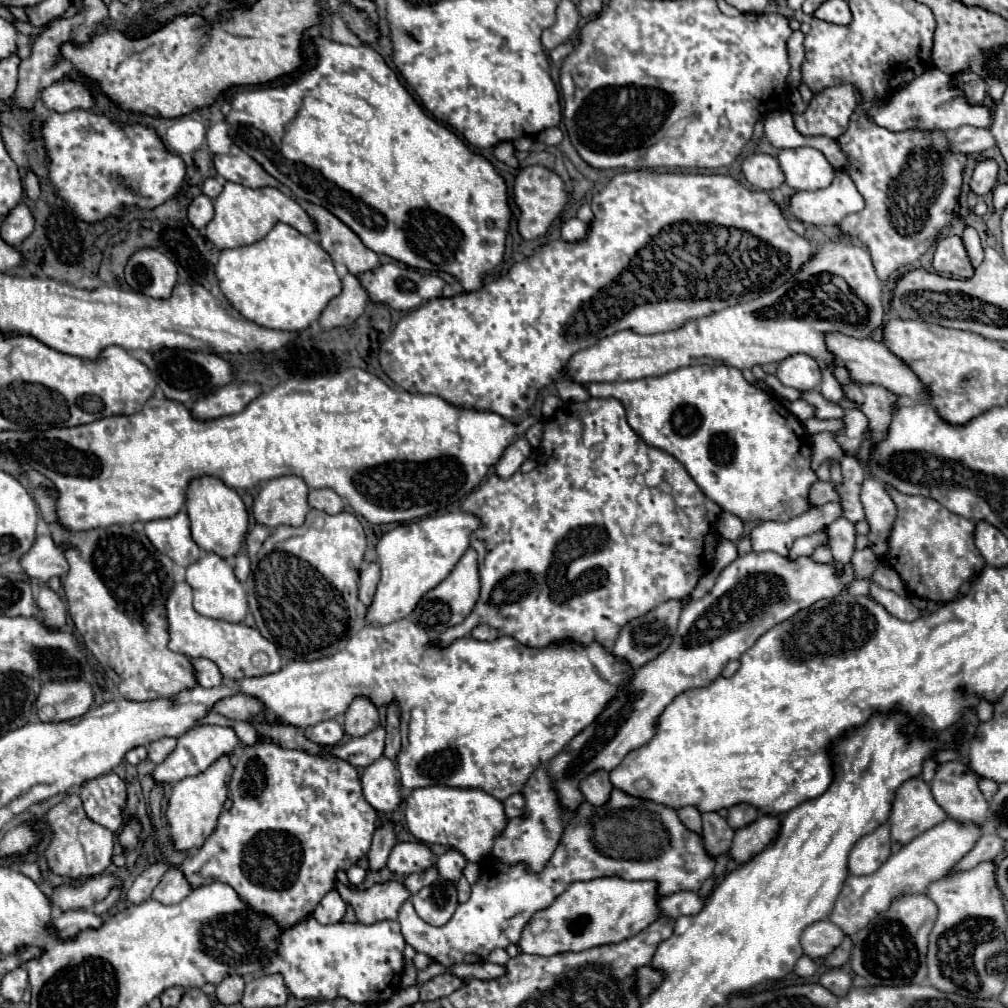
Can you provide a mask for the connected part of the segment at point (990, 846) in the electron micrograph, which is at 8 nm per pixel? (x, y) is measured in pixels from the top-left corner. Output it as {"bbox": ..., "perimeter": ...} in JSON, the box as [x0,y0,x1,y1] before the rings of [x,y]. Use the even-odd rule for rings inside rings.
{"bbox":[948,834,1004,874],"perimeter":[[[984,834],[976,844],[974,850],[970,850],[970,854],[966,854],[966,858],[962,858],[962,862],[958,862],[958,866],[954,866],[954,870],[948,870],[948,874],[958,874],[958,870],[972,870],[974,866],[978,866],[978,862],[992,862],[1000,856],[1004,848],[1004,840],[998,838],[996,834]]]}

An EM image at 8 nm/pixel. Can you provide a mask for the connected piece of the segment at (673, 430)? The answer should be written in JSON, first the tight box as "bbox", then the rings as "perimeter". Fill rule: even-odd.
{"bbox":[588,364,818,522],"perimeter":[[[722,364],[686,366],[658,378],[588,384],[588,392],[594,398],[620,400],[626,408],[632,430],[642,436],[648,446],[660,448],[682,462],[698,488],[722,510],[738,516],[742,522],[786,522],[812,508],[808,502],[808,490],[818,482],[818,476],[810,468],[812,454],[802,450],[806,442],[790,424],[798,418],[792,416],[772,394],[746,382],[738,368]]]}

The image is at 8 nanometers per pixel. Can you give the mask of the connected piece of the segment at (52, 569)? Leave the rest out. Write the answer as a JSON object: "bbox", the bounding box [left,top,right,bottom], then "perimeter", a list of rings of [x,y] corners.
{"bbox":[22,536,68,582],"perimeter":[[[38,536],[34,546],[22,556],[22,568],[26,576],[38,582],[48,582],[52,576],[60,578],[68,570],[64,548],[50,536]]]}

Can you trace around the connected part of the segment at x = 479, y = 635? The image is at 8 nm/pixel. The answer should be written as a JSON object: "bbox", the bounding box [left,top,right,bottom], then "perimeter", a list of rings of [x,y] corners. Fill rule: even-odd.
{"bbox":[470,624,498,640],"perimeter":[[[482,624],[482,626],[476,626],[476,628],[470,632],[470,636],[476,638],[476,640],[494,640],[494,638],[498,638],[498,630],[494,630],[492,626]]]}

